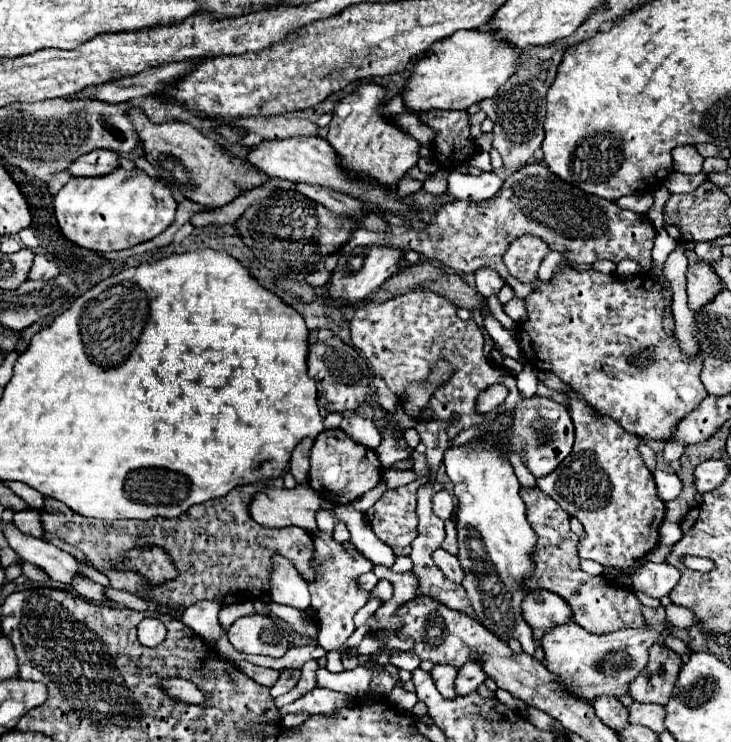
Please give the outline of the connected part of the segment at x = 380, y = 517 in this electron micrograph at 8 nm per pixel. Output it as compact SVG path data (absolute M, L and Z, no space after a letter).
M422 478L384 492L384 496L366 512L366 520L374 534L388 544L396 556L408 556L410 542L414 540L414 534L418 534L416 490L420 484L424 484Z

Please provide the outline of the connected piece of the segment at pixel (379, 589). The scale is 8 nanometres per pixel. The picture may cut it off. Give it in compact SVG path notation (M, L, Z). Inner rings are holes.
M386 579L379 580L378 584L370 592L369 599L379 599L383 602L388 601L393 596L393 586Z

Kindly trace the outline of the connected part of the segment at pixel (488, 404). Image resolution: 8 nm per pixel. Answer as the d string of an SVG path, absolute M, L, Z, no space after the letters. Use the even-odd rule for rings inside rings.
M492 384L480 392L480 396L476 400L476 414L486 416L488 412L496 410L504 400L506 400L506 386Z

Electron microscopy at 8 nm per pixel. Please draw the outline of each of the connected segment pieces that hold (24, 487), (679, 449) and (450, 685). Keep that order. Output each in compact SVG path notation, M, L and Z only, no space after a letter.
M6 482L10 488L12 488L12 492L16 492L30 508L34 508L34 510L40 510L42 506L44 506L44 496L38 492L38 490L34 490L34 488L30 488L28 484L24 484L24 482Z
M666 440L666 446L664 446L664 460L666 462L676 462L680 460L684 452L684 446L680 442L672 442L672 440Z
M434 666L432 670L430 670L430 674L432 674L432 680L434 680L434 684L436 684L436 688L440 690L440 694L444 696L444 698L454 698L456 694L454 694L454 678L456 678L456 670L452 668L452 666Z

